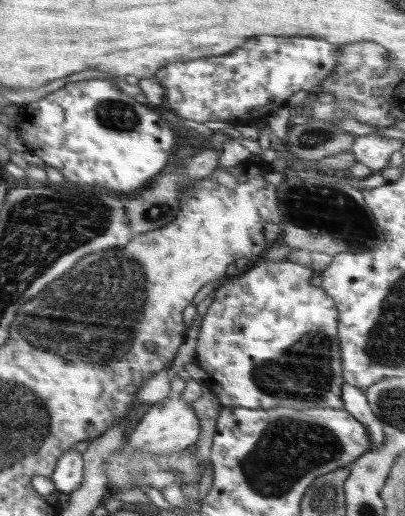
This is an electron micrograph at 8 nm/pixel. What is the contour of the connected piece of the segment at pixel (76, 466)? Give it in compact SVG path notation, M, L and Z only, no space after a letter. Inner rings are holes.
M71 448L59 457L50 479L56 491L70 495L81 486L83 475L83 457L76 449Z

